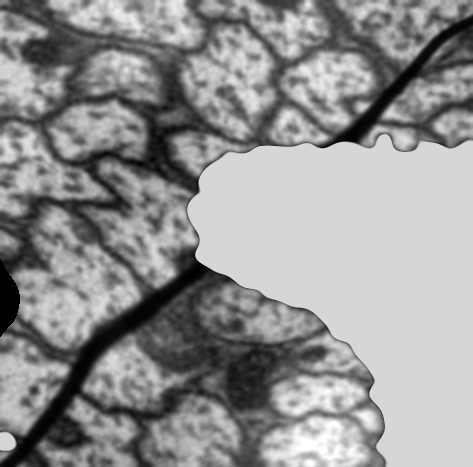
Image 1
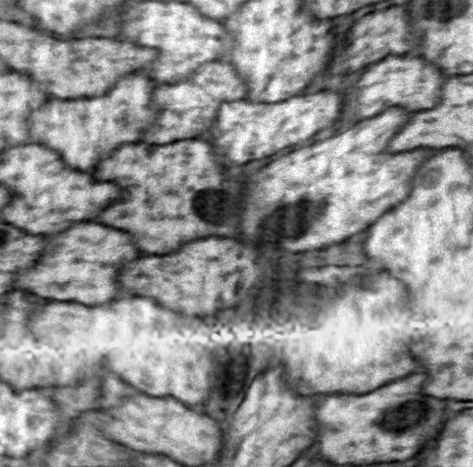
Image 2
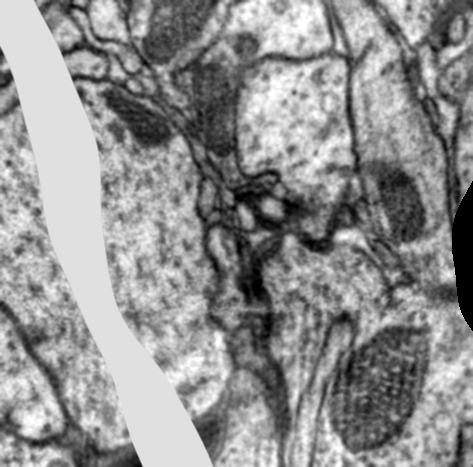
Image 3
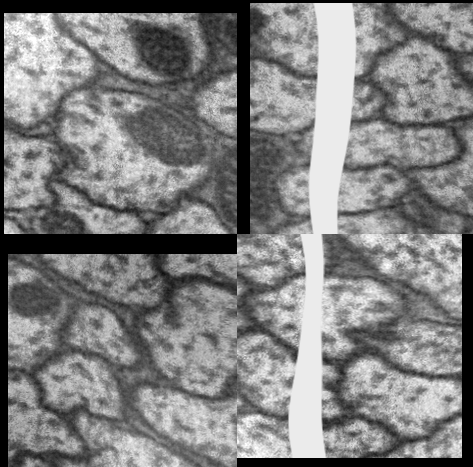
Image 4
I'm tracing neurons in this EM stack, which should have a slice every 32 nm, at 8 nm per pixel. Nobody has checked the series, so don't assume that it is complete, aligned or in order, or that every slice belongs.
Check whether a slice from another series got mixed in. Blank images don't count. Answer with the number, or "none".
3

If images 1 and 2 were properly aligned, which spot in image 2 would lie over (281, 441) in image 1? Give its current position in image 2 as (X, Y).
(204, 431)

